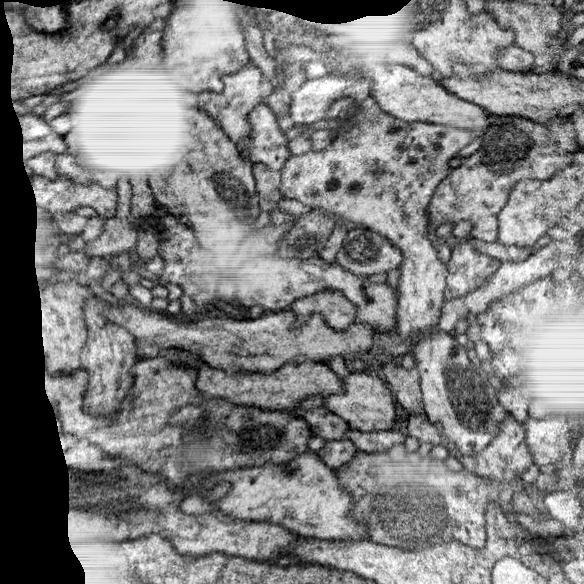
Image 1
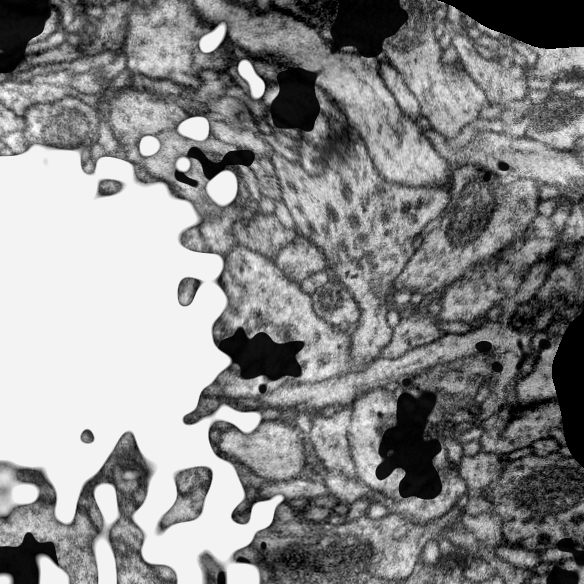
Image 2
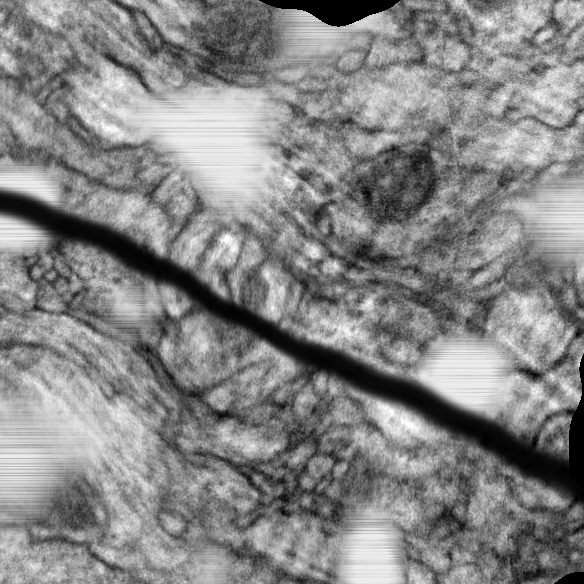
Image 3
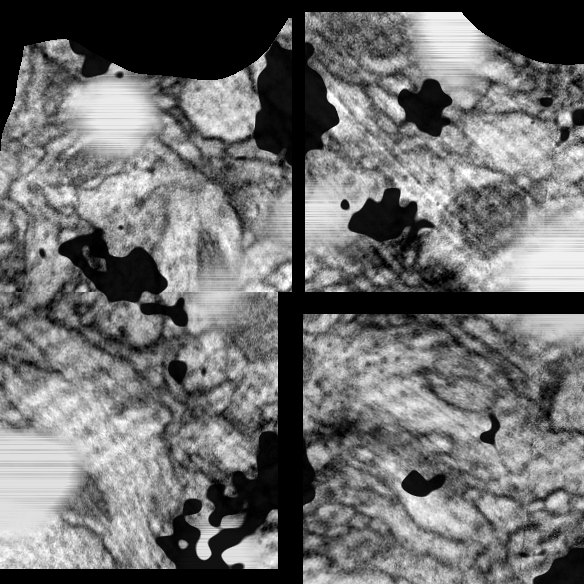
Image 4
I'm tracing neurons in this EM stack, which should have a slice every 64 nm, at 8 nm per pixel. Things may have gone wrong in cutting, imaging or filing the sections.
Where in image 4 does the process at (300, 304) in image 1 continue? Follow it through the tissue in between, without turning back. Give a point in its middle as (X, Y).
(205, 363)

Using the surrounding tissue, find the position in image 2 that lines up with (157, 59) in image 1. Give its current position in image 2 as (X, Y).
(110, 45)

